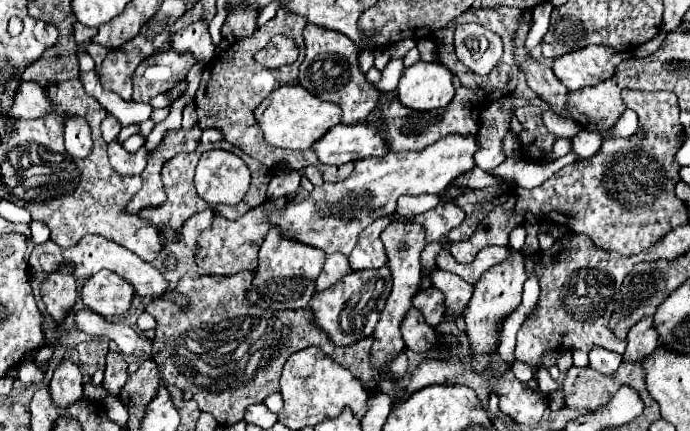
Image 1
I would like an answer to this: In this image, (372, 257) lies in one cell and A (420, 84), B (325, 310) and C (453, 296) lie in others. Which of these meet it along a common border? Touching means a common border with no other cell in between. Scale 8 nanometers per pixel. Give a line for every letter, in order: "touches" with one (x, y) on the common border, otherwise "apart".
A: apart
B: touches (369, 269)
C: apart

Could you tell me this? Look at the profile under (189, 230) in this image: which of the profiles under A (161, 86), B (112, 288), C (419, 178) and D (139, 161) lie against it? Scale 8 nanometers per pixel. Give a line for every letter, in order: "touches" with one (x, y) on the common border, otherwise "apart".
A: apart
B: apart
C: touches (203, 230)
D: apart

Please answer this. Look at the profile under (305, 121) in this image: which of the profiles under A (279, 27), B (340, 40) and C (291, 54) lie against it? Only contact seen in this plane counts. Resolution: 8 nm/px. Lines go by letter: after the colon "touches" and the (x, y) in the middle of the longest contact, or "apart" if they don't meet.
A: touches (261, 128)
B: touches (322, 99)
C: apart

